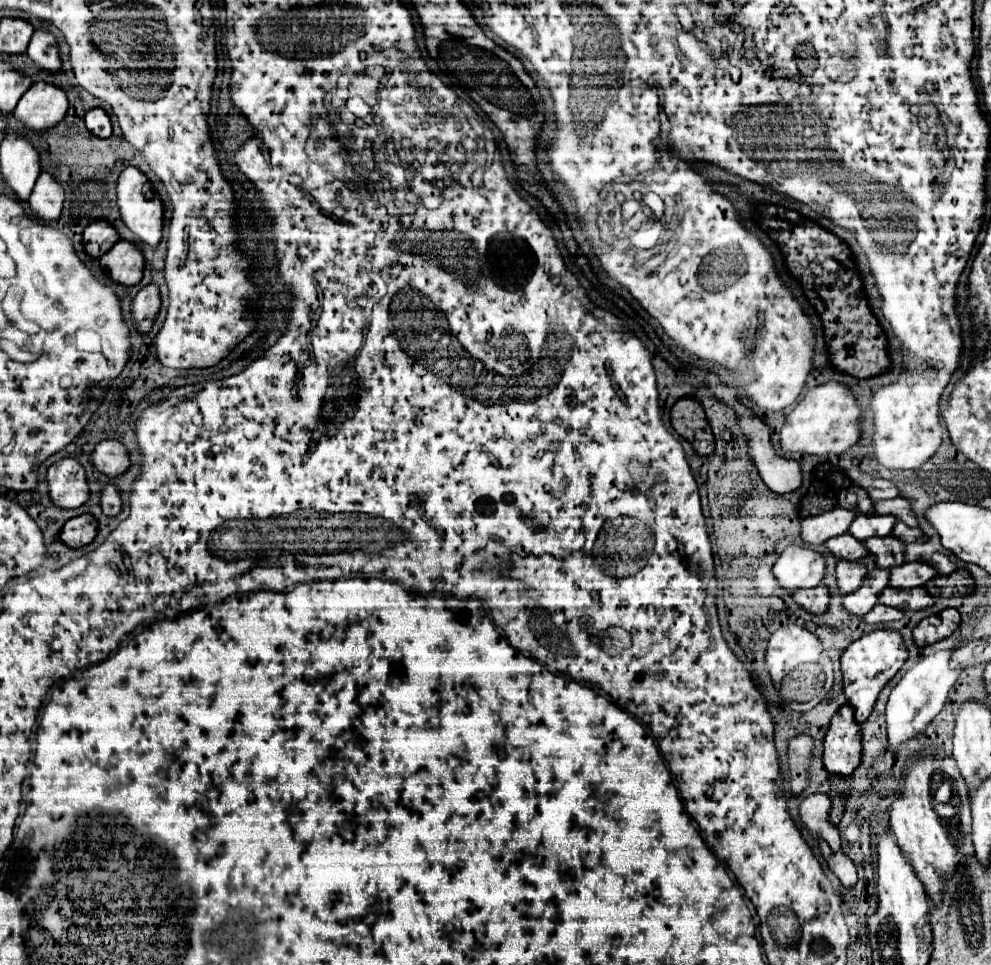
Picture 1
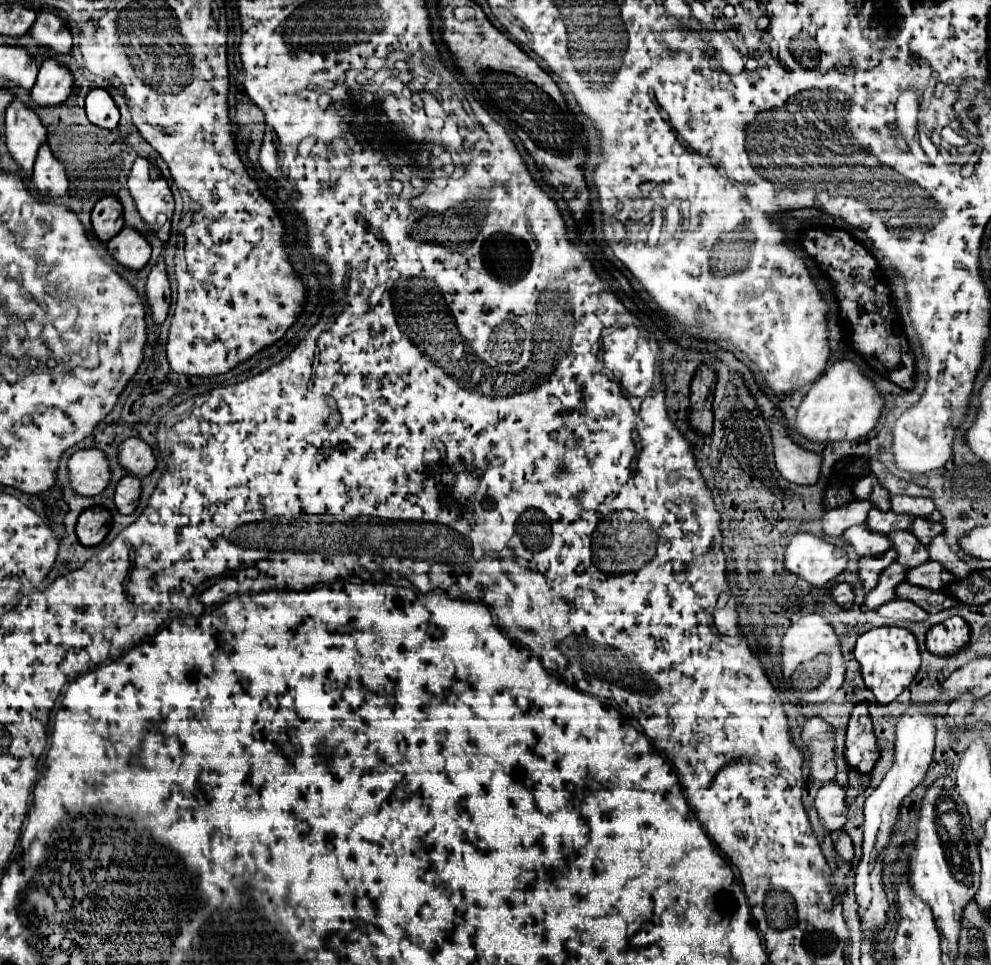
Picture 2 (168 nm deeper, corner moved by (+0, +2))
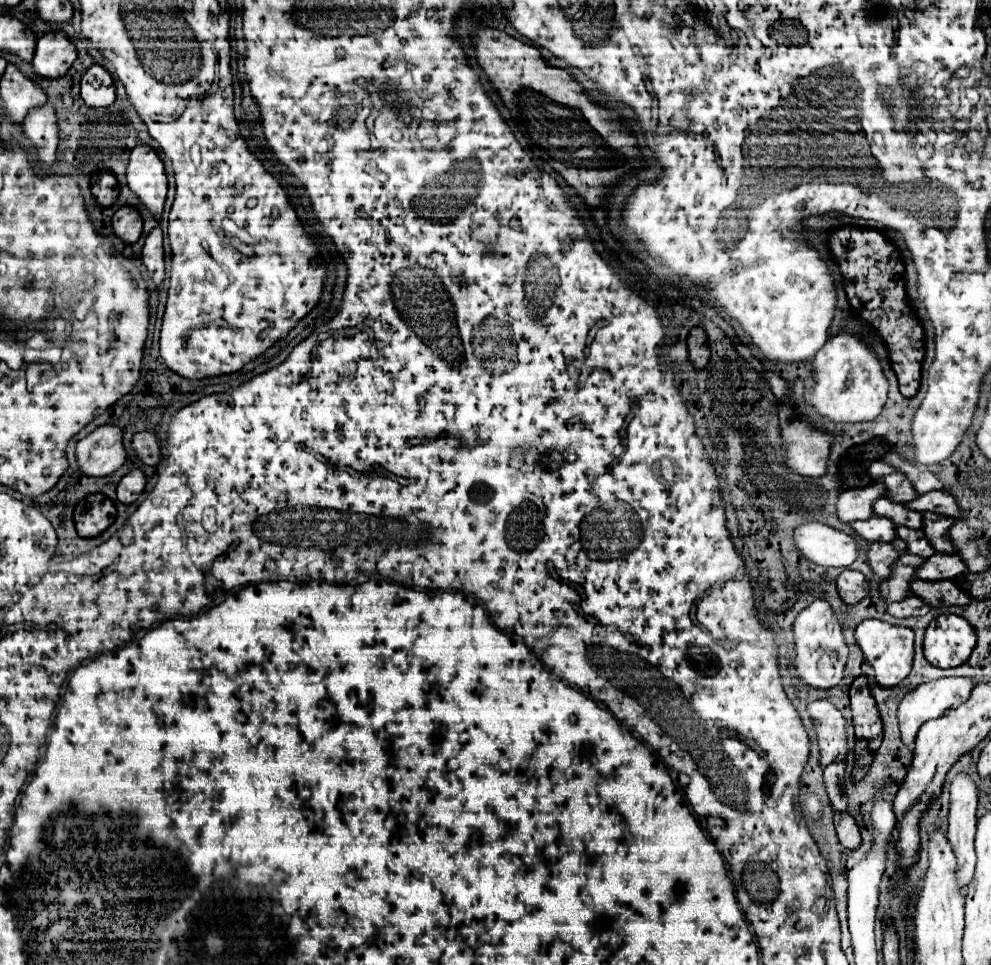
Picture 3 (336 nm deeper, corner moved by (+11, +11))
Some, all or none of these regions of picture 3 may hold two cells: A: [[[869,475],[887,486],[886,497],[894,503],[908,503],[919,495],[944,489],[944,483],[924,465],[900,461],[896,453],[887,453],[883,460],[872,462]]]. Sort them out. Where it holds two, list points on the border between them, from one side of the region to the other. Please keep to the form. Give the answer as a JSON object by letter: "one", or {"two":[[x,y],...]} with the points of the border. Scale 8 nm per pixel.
{"A":{"two":[[882,460],[901,471],[919,493]]}}

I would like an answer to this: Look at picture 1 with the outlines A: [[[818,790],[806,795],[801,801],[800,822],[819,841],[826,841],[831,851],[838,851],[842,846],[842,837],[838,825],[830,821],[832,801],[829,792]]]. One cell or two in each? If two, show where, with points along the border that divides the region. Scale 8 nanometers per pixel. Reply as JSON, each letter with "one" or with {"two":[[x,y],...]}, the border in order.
{"A":"one"}

